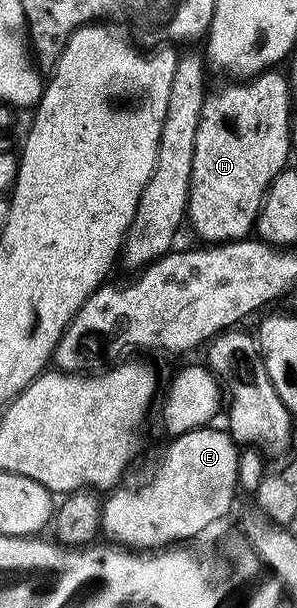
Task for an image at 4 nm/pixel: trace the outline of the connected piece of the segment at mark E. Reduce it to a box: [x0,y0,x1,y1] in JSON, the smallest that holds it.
[99,428,241,552]

